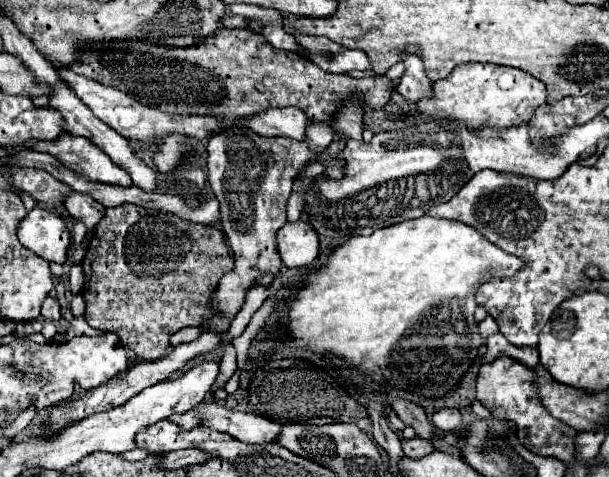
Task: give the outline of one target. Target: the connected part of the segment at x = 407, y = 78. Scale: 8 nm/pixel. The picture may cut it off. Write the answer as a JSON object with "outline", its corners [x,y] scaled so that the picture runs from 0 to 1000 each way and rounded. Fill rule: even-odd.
{"outline":[[[663,111],[660,132],[663,132],[667,149],[663,149],[657,174],[650,178],[650,191],[657,199],[663,199],[670,212],[686,212],[693,203],[706,203],[709,199],[709,191],[706,191],[709,170],[696,153],[693,124],[680,111]]]}

